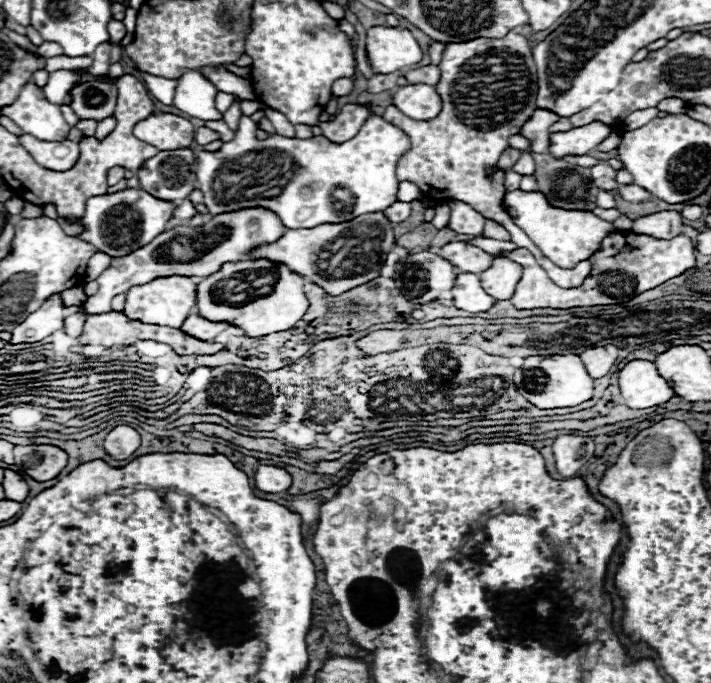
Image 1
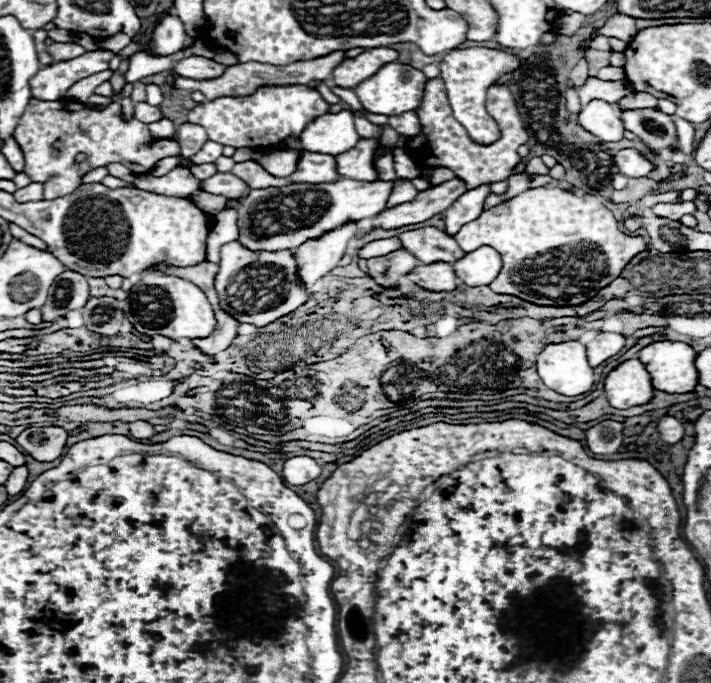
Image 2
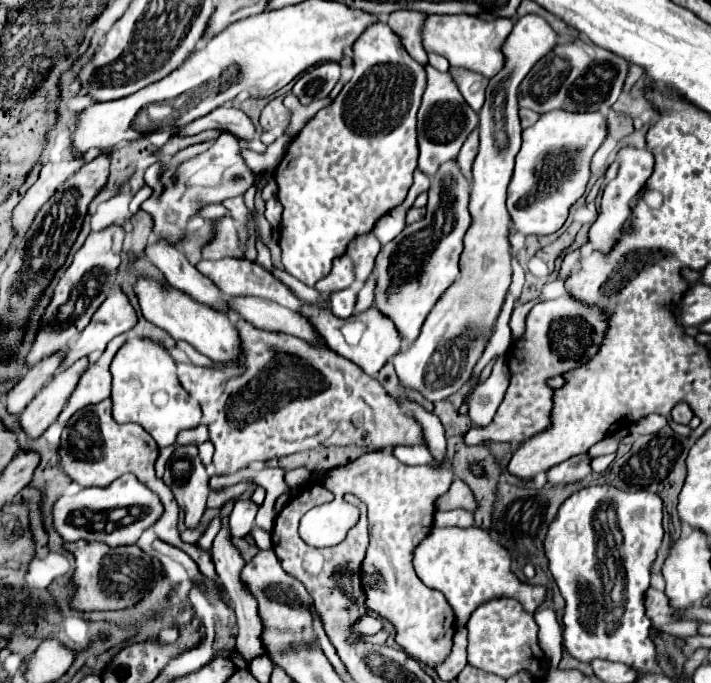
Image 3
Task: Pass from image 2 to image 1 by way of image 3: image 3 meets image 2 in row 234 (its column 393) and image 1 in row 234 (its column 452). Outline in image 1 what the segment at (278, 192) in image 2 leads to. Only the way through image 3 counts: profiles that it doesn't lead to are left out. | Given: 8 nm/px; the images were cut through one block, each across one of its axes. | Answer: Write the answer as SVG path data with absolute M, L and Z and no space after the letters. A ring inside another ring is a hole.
M244 208L240 212L226 212L220 216L212 216L206 224L196 226L196 228L178 226L178 228L166 230L160 236L156 236L152 244L146 244L144 248L124 258L112 258L110 268L104 270L96 278L100 288L94 296L90 296L82 304L82 312L86 316L110 312L112 310L110 300L116 294L126 292L132 286L146 284L154 278L162 278L162 276L202 276L206 278L214 274L224 262L248 260L250 248L258 244L276 242L284 234L284 230L286 228L282 226L280 218L274 212L264 210L264 208Z

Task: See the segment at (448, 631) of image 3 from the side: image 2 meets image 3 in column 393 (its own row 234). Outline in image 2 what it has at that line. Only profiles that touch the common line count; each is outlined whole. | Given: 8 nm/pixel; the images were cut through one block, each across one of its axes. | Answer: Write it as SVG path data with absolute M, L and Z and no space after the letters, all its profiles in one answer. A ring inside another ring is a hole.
M534 188L464 224L458 230L458 246L468 252L490 246L502 256L502 272L490 284L494 292L540 306L574 306L618 278L628 258L646 248L646 240L624 234L612 212L594 196Z

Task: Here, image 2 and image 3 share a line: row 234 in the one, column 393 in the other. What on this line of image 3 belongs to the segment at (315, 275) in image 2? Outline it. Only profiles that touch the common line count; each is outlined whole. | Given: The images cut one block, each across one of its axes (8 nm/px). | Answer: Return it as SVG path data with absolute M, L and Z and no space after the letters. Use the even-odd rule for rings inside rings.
M374 306L362 314L352 314L350 318L344 320L336 318L330 310L320 310L320 308L302 308L300 314L310 318L310 322L318 328L320 336L326 340L328 348L352 360L370 376L378 374L380 368L402 348L402 336L398 336L394 322L388 316L382 316L382 312L378 312Z

